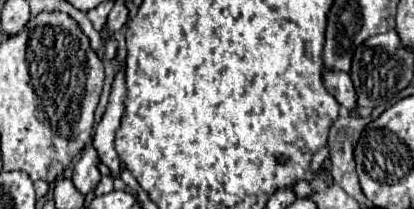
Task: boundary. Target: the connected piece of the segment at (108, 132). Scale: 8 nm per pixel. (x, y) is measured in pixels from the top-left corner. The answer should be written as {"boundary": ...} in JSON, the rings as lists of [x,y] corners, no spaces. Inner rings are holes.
{"boundary":[[[121,69],[115,75],[107,111],[105,111],[103,119],[99,121],[95,135],[93,135],[93,147],[99,155],[99,159],[111,169],[113,179],[119,177],[119,157],[113,149],[113,139],[115,139],[115,131],[119,127],[119,121],[123,117],[123,99],[125,99],[125,73]]]}

